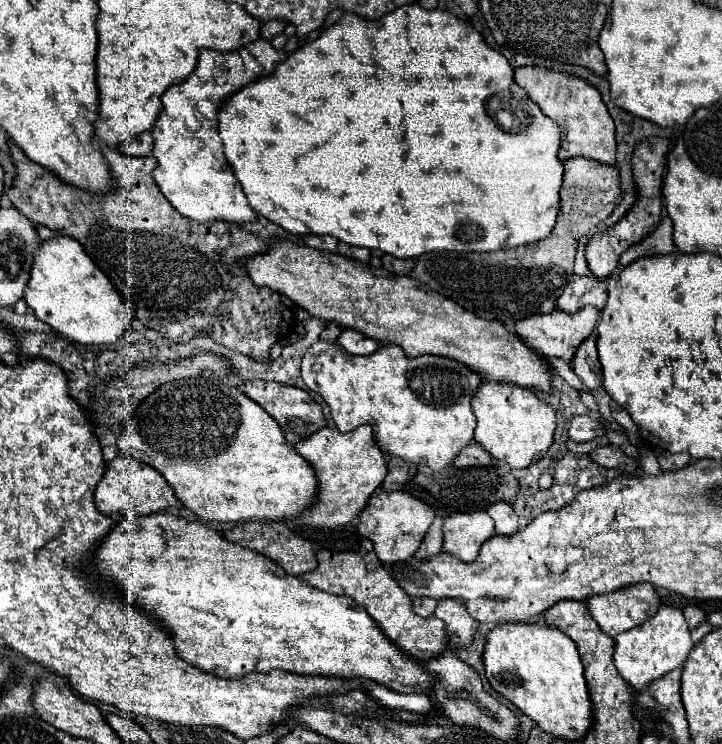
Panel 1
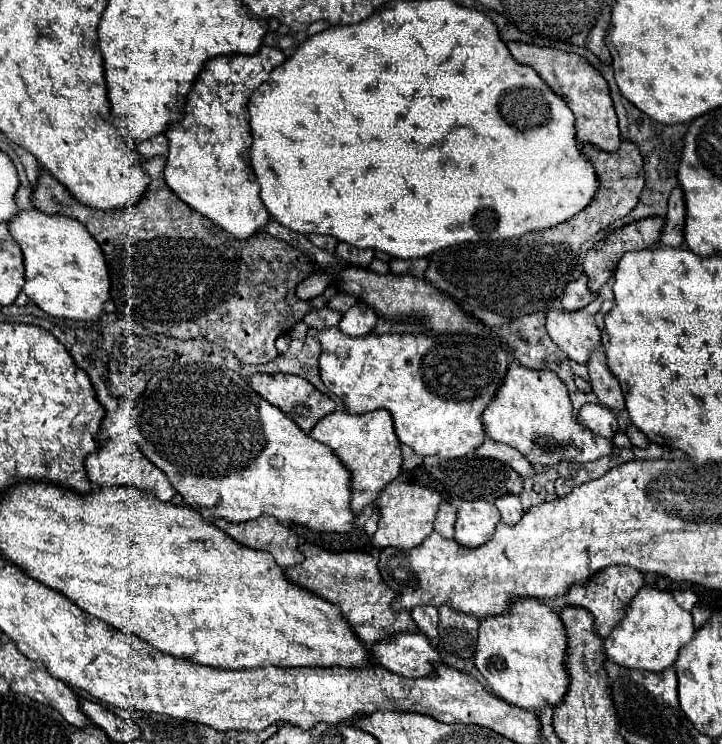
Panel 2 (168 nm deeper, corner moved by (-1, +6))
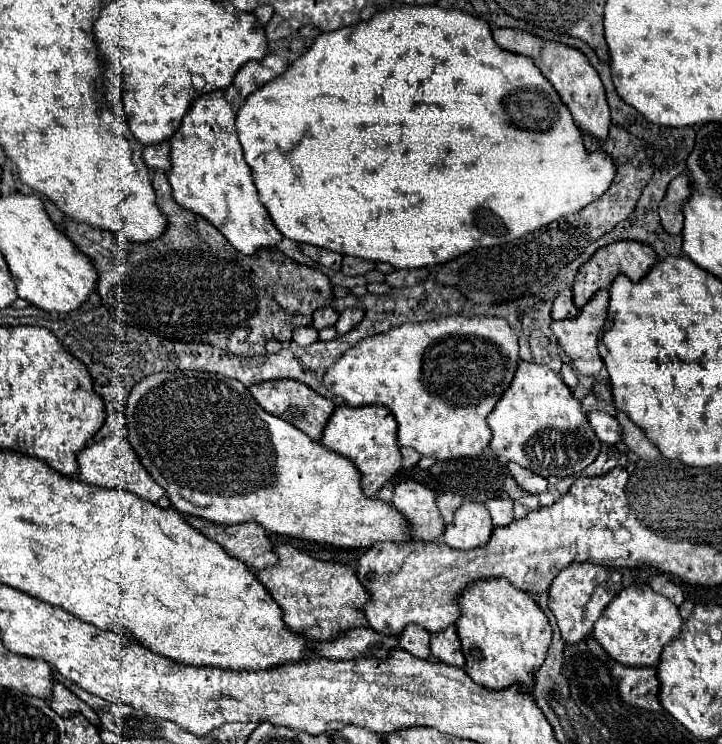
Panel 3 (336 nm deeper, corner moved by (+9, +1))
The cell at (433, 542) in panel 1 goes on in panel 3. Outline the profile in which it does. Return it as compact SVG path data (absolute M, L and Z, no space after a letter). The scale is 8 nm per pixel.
M443 493L437 497L437 505L439 505L439 511L441 511L445 523L449 523L449 521L453 521L455 511L463 505L463 499L455 493Z

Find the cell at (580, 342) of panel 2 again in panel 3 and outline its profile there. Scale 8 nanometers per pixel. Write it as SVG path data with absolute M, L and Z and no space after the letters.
M601 289L599 293L593 295L593 299L581 309L581 313L575 319L569 319L569 321L553 321L551 323L551 329L557 335L561 347L571 357L573 367L581 375L593 375L595 377L603 369L603 359L599 357L599 351L597 351L597 339L599 339L599 333L603 331L605 321L607 321L605 319L607 307L609 307L609 289Z

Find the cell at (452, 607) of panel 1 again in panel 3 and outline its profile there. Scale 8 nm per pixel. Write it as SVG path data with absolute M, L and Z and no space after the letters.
M453 625L431 635L431 655L447 665L465 667L465 657L463 657L461 643Z

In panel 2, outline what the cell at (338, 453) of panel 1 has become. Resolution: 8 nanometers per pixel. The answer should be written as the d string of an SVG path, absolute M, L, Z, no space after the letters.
M375 410L361 416L347 412L331 412L321 418L309 432L321 444L329 446L343 466L351 472L351 510L359 514L365 506L373 504L377 494L401 474L401 448L393 432L393 418L387 410Z

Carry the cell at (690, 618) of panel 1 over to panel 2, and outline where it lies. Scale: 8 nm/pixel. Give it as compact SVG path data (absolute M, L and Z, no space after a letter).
M679 590L679 592L675 592L675 600L677 600L677 604L679 604L683 610L687 610L687 612L691 612L693 606L697 604L697 596L695 596L695 592L691 592L691 590Z

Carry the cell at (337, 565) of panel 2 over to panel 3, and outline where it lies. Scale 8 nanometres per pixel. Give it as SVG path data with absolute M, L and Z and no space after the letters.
M275 545L273 551L279 557L277 565L261 569L255 575L281 607L287 629L301 633L309 641L331 641L351 627L367 625L363 605L369 601L369 593L359 583L353 567L311 559L291 545Z

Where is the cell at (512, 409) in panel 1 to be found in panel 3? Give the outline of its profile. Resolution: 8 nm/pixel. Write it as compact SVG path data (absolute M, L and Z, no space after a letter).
M521 361L511 387L491 411L487 423L493 431L491 451L541 477L577 475L597 459L601 449L581 401L547 365Z

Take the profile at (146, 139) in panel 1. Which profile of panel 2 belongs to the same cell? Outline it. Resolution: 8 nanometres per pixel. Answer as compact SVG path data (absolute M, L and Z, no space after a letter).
M165 134L153 136L149 140L143 140L137 144L137 152L143 158L151 158L151 156L165 156L167 154L167 138Z

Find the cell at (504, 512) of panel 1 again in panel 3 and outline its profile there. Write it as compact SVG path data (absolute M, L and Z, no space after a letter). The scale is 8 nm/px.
M489 499L487 509L491 513L493 525L509 525L513 521L513 501L511 499Z

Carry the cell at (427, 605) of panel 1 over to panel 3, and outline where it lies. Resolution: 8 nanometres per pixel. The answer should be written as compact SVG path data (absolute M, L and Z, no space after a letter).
M407 625L401 633L399 647L407 653L415 655L417 659L427 659L431 655L429 651L429 633L421 631L419 625Z

